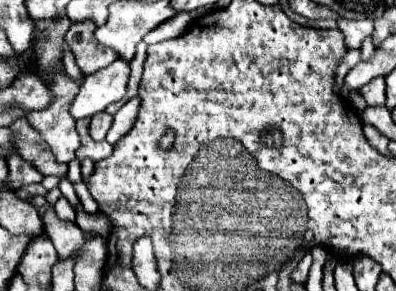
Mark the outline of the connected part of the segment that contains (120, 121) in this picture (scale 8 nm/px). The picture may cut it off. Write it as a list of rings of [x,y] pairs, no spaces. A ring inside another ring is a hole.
[[[135,96],[135,98],[131,98],[131,100],[115,114],[113,126],[111,126],[111,130],[107,132],[107,138],[105,138],[107,142],[117,142],[119,138],[123,138],[123,134],[127,134],[127,132],[133,128],[135,120],[137,120],[137,114],[139,114],[139,106],[141,106],[141,98]]]

